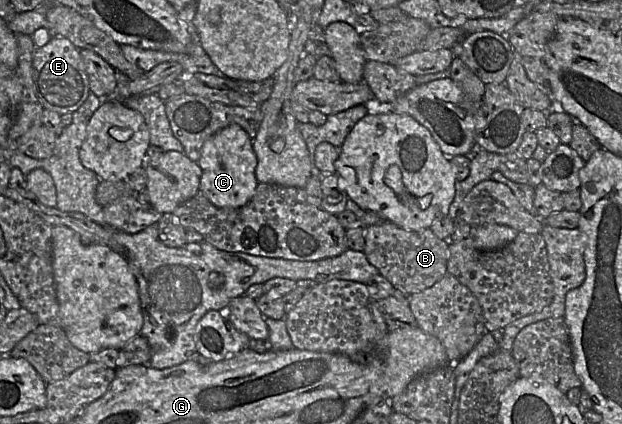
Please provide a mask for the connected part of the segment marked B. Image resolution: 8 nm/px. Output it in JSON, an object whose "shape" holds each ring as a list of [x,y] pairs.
{"shape":[[[385,222],[365,227],[364,254],[394,288],[411,295],[431,287],[447,274],[449,244],[439,239],[430,229],[407,231],[391,222]]]}

